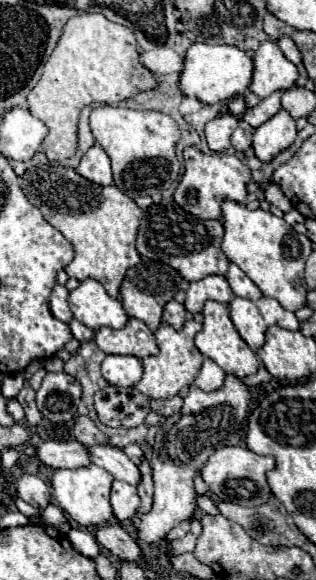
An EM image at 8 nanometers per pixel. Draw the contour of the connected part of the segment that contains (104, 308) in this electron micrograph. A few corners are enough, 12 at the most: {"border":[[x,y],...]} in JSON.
{"border":[[98,280],[70,292],[78,322],[98,330],[124,328],[130,320],[122,302]]}

